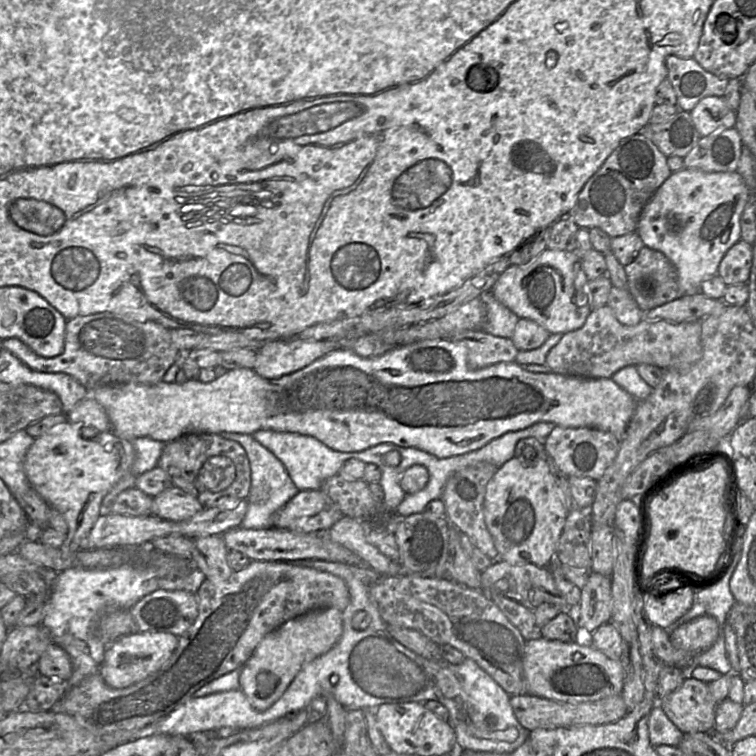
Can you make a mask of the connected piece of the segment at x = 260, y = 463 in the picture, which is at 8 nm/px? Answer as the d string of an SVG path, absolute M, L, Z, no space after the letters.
M222 432L224 439L239 443L246 451L251 467L251 490L247 497L249 506L239 527L245 529L266 529L273 525L273 516L286 505L300 490L295 485L283 463L253 435Z

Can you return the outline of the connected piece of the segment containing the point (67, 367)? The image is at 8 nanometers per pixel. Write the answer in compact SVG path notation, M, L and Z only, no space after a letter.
M102 312L69 319L65 328L63 350L54 357L38 355L17 338L3 340L2 346L30 369L68 374L88 390L125 383L155 385L162 381L172 364L184 357L173 343L170 329L153 321L139 322Z

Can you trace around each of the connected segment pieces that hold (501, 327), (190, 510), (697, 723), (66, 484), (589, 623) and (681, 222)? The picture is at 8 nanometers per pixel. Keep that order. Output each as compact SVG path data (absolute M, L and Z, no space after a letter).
M490 291L479 297L483 300L486 312L482 331L494 336L511 339L519 317L501 304Z
M174 486L153 497L152 515L165 520L189 519L203 509L196 497Z
M687 676L682 686L659 699L666 716L683 733L710 733L715 725L717 703L708 684Z
M64 422L61 424L57 424L47 430L44 434L39 436L38 438L35 438L33 444L30 446L30 448L27 451L26 457L24 459L24 471L26 474L26 477L28 479L28 482L30 483L31 487L51 506L51 508L56 509L59 511L68 524L68 532L66 534L66 539L63 542L63 544L59 547L62 551L63 555L73 555L78 550L80 550L80 543L85 538L85 536L89 533L89 531L92 529L98 518L102 514L102 501L104 497L107 495L107 493L111 490L111 488L126 474L130 471L131 466L135 460L135 450L133 447L133 444L131 441L122 439L115 434L113 434L111 431L106 432L99 432L92 438L84 438L81 435L81 431L83 427L86 427L86 425L83 422Z
M590 572L586 585L581 588L581 601L574 615L578 629L593 633L601 625L611 621L611 577Z
M683 168L672 172L646 203L637 222L636 233L645 246L663 253L672 262L684 295L694 294L705 279L717 274L725 253L741 240L741 215L751 202L752 192L737 171L704 172Z

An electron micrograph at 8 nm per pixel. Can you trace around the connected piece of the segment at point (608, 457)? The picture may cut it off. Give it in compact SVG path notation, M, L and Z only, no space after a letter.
M556 425L544 441L546 453L567 477L600 480L617 456L620 440L611 432L590 427L567 428Z

